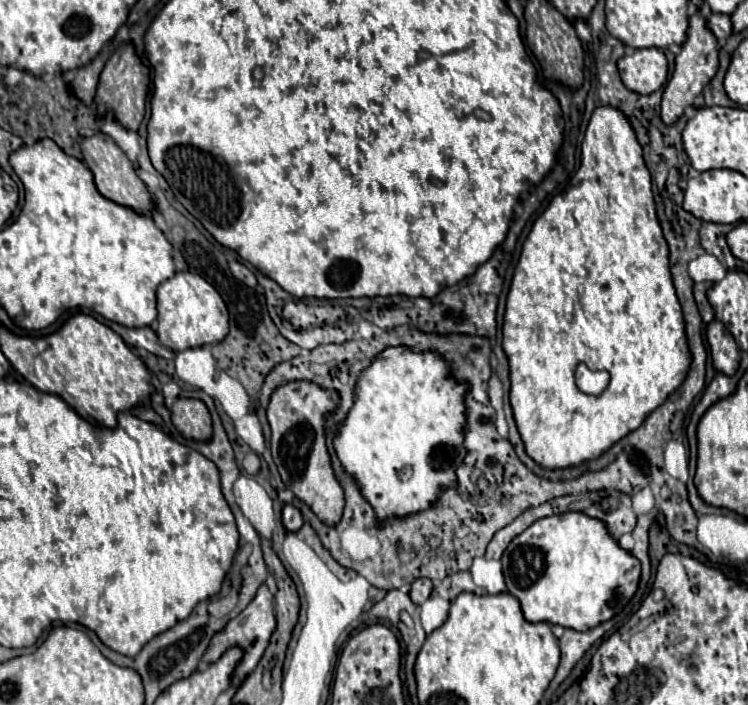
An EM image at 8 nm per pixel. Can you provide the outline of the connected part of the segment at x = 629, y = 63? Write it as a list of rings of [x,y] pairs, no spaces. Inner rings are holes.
[[[634,49],[618,61],[624,85],[640,95],[658,91],[668,79],[668,61],[660,49]]]

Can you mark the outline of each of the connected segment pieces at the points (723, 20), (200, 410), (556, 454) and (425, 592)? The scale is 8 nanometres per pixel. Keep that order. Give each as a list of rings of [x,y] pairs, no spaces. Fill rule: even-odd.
[[[712,13],[712,15],[706,17],[706,21],[708,21],[708,27],[718,37],[720,43],[726,41],[732,35],[732,21],[730,21],[730,17],[726,17],[722,13]]]
[[[176,399],[172,409],[172,423],[186,439],[208,441],[212,435],[212,419],[200,399]]]
[[[600,105],[594,109],[590,123],[586,127],[586,135],[582,141],[582,163],[576,175],[572,177],[570,185],[566,191],[558,193],[548,209],[534,221],[530,235],[524,241],[518,265],[512,275],[510,291],[508,291],[508,301],[506,301],[506,313],[504,313],[504,323],[502,323],[502,333],[504,333],[504,353],[508,355],[510,361],[510,403],[514,409],[514,419],[520,431],[520,437],[526,445],[526,453],[544,469],[564,469],[578,465],[586,459],[600,457],[612,443],[622,439],[626,433],[634,431],[640,427],[640,423],[646,419],[650,411],[654,411],[658,405],[664,403],[664,399],[680,387],[688,373],[690,365],[690,353],[686,345],[686,333],[684,333],[684,319],[682,319],[682,309],[672,285],[670,277],[670,267],[668,267],[668,245],[662,237],[660,223],[656,219],[656,209],[654,209],[654,199],[652,199],[652,185],[650,185],[650,171],[644,163],[642,157],[642,147],[636,139],[636,133],[626,119],[626,115],[612,107],[612,105]],[[580,363],[586,363],[588,367],[596,367],[602,371],[610,373],[610,383],[600,395],[588,395],[582,393],[576,385],[574,371]]]
[[[418,579],[412,583],[410,597],[412,597],[412,601],[416,601],[416,605],[420,605],[422,601],[428,599],[430,591],[432,591],[432,581],[430,579]]]

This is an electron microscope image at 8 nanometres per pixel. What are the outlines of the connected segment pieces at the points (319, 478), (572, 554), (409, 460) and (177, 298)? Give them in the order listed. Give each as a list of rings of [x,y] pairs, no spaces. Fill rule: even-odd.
[[[286,381],[280,385],[268,405],[268,423],[272,427],[272,457],[284,485],[328,525],[340,521],[344,509],[344,489],[338,483],[332,457],[326,447],[324,417],[338,407],[338,393],[334,389],[318,389],[312,381]]]
[[[578,511],[532,523],[510,541],[502,565],[508,593],[520,601],[526,621],[546,621],[574,631],[590,631],[620,613],[634,597],[642,571],[640,561],[610,537],[604,521]]]
[[[388,347],[360,375],[354,407],[340,427],[340,433],[334,439],[334,447],[344,469],[356,477],[364,497],[374,507],[378,519],[394,515],[404,517],[422,511],[436,501],[444,487],[456,485],[454,469],[462,463],[462,457],[466,453],[462,447],[462,427],[466,421],[464,393],[468,387],[458,385],[454,379],[448,377],[448,373],[448,363],[436,353],[414,353],[408,347]],[[402,467],[412,467],[410,479],[400,477]]]
[[[176,273],[158,287],[158,339],[164,347],[178,353],[182,349],[212,345],[226,337],[228,313],[220,293],[194,273]]]

